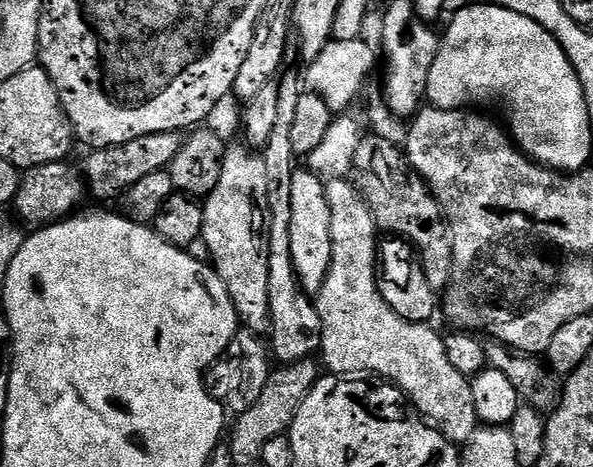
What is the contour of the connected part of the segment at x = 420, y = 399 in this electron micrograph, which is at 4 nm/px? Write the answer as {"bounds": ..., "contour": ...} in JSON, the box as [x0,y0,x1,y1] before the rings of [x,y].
{"bounds":[317,179,480,443],"contour":[[[347,179],[328,180],[326,186],[331,212],[333,255],[331,270],[317,295],[317,308],[323,328],[322,364],[324,366],[327,364],[331,368],[328,370],[335,375],[378,375],[390,381],[392,385],[398,385],[404,398],[416,410],[419,408],[418,412],[443,436],[456,443],[470,441],[480,420],[473,407],[473,391],[469,377],[456,371],[453,363],[449,363],[449,355],[445,355],[445,340],[442,336],[438,337],[427,325],[414,325],[411,322],[414,320],[408,319],[404,314],[395,313],[393,307],[383,297],[377,276],[375,219],[367,202],[360,196],[359,190]]]}

